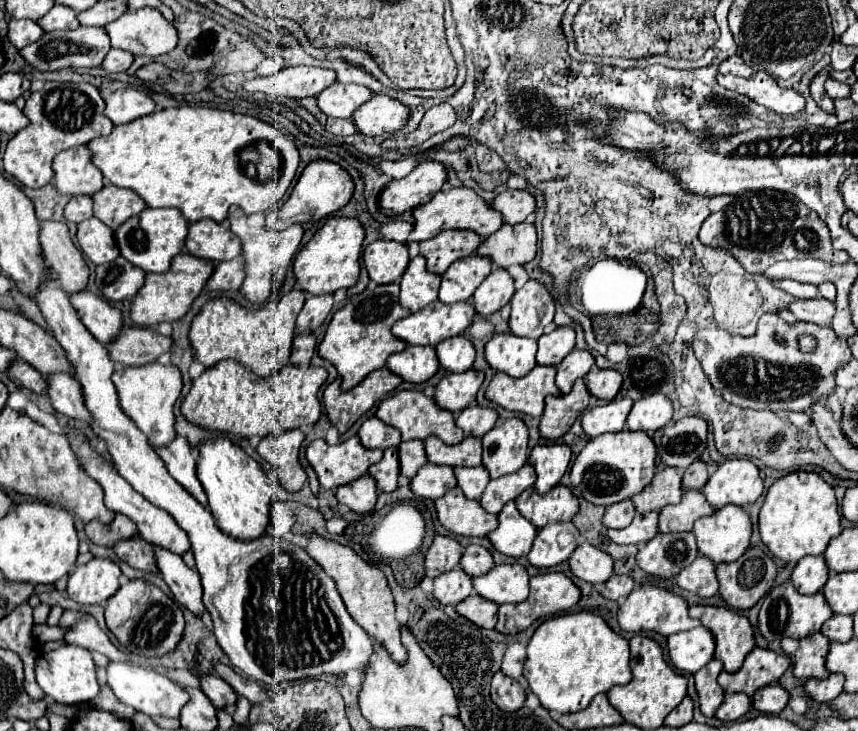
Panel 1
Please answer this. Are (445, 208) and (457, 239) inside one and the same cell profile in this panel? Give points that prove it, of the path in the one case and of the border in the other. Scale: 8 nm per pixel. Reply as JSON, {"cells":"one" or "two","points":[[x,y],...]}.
{"cells":"two","points":[[419,242],[434,238],[443,230],[450,229],[473,230],[473,232],[480,235]]}

